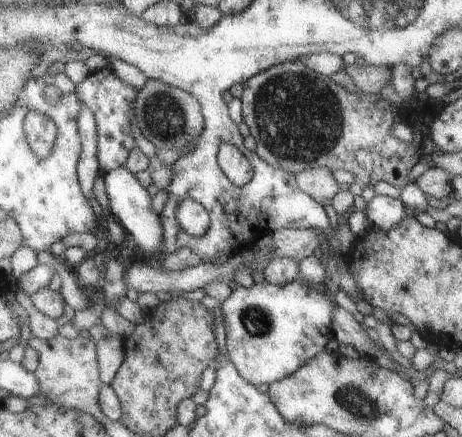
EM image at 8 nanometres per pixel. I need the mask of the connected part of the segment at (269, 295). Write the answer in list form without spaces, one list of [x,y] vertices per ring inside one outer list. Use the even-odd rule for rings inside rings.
[[[297,278],[285,285],[275,285],[265,280],[250,288],[237,287],[221,304],[223,325],[227,335],[229,357],[239,373],[253,385],[271,385],[297,372],[327,347],[334,337],[335,297],[325,288],[317,289],[304,279]]]

